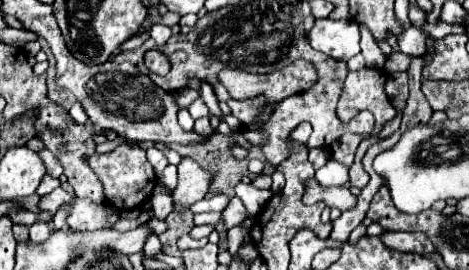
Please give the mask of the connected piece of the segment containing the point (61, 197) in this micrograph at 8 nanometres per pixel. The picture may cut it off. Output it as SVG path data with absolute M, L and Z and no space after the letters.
M57 187L55 191L39 197L39 207L41 207L41 209L49 209L49 211L55 213L55 211L57 211L63 203L67 203L67 201L71 201L71 195L67 195L61 187Z

